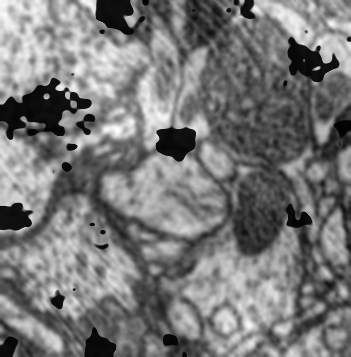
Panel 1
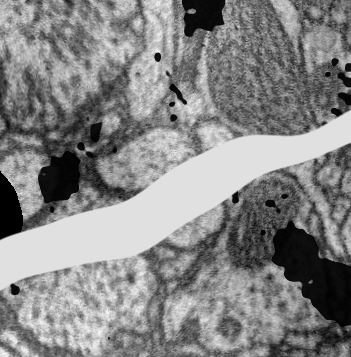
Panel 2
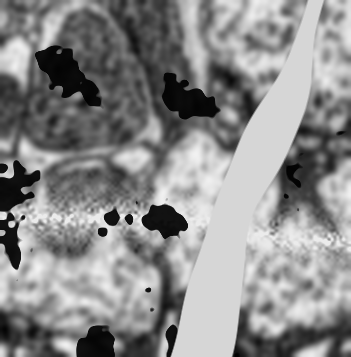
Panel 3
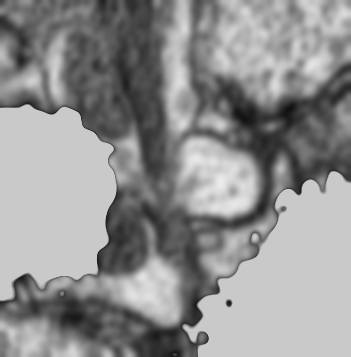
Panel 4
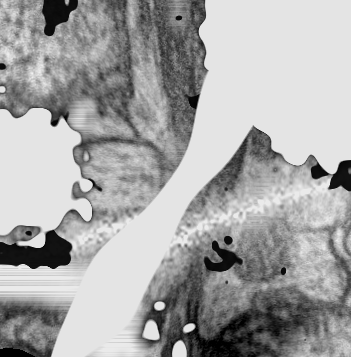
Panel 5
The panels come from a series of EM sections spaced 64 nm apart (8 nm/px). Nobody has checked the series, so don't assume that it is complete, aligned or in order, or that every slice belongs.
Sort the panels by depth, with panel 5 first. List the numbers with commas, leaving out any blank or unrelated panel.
5, 4, 3, 2, 1

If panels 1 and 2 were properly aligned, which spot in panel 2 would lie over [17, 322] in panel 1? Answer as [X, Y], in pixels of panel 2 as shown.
[24, 354]

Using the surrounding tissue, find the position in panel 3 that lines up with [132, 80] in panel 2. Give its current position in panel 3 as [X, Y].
[211, 69]

